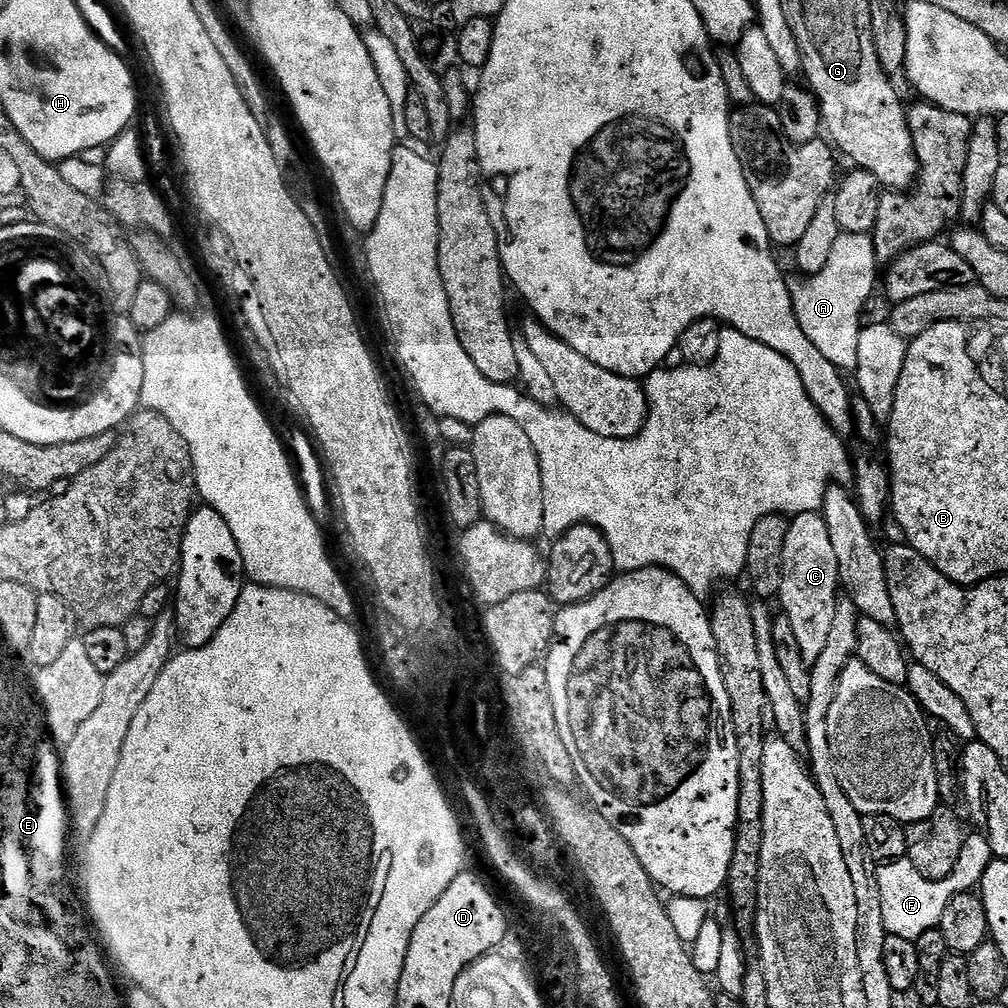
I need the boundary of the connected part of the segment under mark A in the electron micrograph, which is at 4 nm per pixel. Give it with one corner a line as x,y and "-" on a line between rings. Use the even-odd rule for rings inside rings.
845,232
834,242
830,262
826,262
821,272
800,278
804,280
791,285
798,326
806,330
806,338
841,370
852,372
858,367
858,340
864,327
862,312
878,286
878,268
880,261
873,237
869,233

